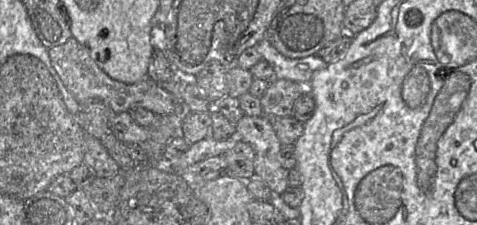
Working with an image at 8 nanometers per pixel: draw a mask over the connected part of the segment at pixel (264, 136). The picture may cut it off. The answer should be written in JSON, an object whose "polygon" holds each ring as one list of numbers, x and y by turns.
{"polygon":[[244,115,236,124,237,142,242,141,251,145,255,152,255,177,261,179,272,192,282,194,288,185,288,170,279,161,281,143,275,133,272,117,265,115,252,117]]}

